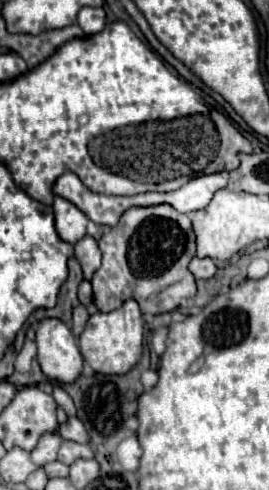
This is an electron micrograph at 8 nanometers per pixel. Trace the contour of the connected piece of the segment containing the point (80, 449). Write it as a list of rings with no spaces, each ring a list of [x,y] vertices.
[[[63,440],[57,460],[63,464],[71,464],[79,458],[93,458],[93,450],[87,444],[79,444],[79,442],[71,442],[71,440]]]

